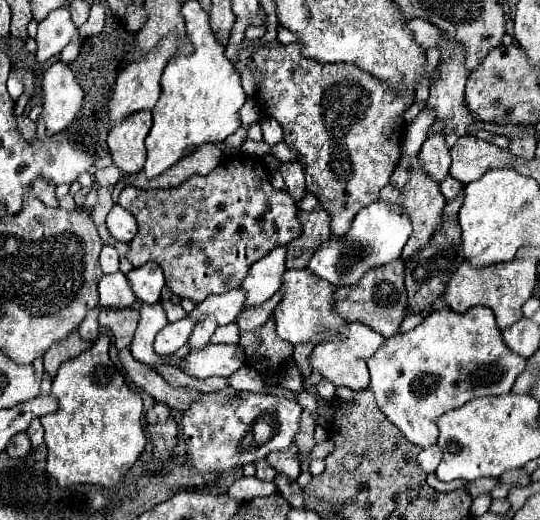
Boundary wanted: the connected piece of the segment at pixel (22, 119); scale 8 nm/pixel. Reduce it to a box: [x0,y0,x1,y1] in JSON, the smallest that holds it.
[16,115,36,141]

